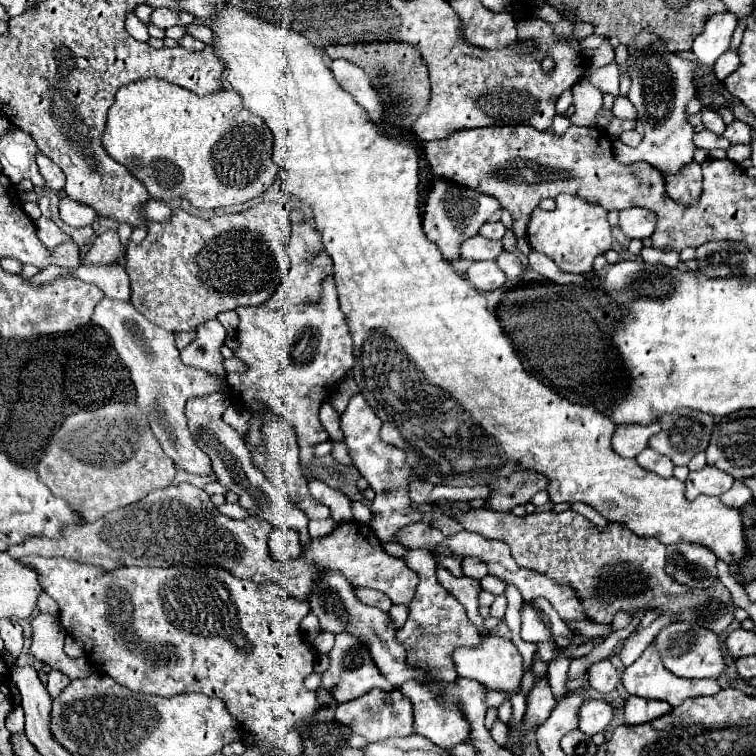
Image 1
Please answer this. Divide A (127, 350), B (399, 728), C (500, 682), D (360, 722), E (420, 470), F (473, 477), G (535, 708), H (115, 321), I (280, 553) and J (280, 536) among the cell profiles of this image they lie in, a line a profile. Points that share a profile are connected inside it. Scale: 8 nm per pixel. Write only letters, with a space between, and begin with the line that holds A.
A H
B D
C
E F
G
I J

